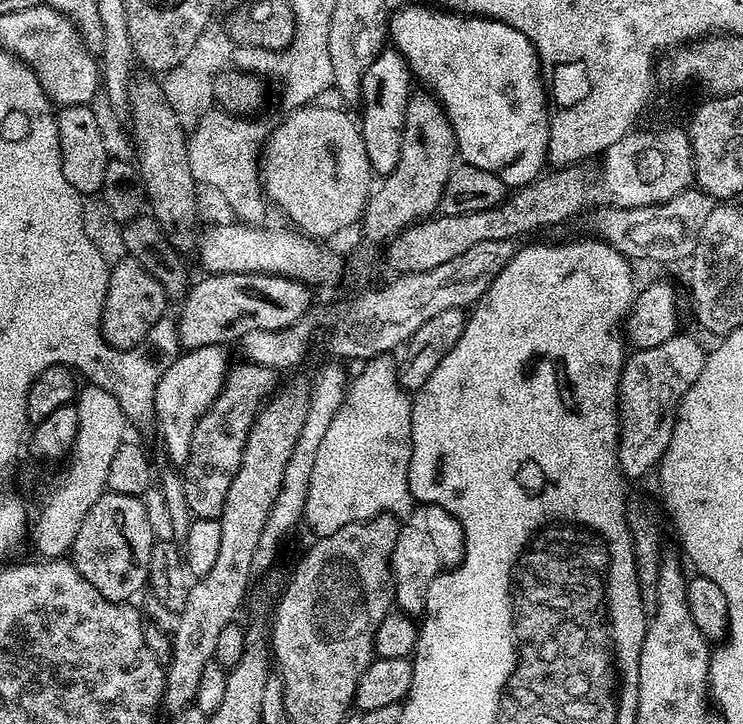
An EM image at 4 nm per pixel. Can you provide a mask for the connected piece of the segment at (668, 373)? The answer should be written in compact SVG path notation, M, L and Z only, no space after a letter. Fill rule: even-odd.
M678 334L670 338L670 342L662 342L662 346L641 348L633 351L625 359L624 371L620 373L620 400L628 409L620 412L620 470L629 481L640 480L648 471L655 469L660 459L670 446L670 438L676 425L676 411L690 386L698 382L698 374L702 374L706 348L703 348L692 336Z

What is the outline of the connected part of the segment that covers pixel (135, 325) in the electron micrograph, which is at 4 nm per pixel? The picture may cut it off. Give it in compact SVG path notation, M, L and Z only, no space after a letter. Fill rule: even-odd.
M127 254L121 257L117 264L111 265L108 273L108 293L100 319L100 332L112 348L131 350L147 341L144 339L147 338L148 331L163 318L170 297L158 279L143 268L142 263Z

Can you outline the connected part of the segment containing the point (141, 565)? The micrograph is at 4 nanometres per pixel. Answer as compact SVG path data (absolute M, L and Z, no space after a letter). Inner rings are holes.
M105 490L98 502L90 506L90 514L82 518L78 538L74 538L70 549L70 559L80 576L86 578L104 598L128 602L133 599L131 596L139 597L148 584L154 535L144 502L139 496Z

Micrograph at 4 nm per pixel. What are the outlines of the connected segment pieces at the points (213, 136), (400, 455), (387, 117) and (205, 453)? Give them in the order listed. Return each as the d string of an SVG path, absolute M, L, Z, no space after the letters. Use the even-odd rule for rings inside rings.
M212 106L194 126L188 139L188 161L197 185L213 188L228 203L237 221L253 226L265 223L264 204L258 171L258 153L266 139L266 128L256 120L233 114L223 107Z
M387 355L375 356L372 360L363 365L364 368L356 377L351 377L344 393L344 401L334 414L334 422L330 422L330 430L326 430L326 438L322 438L322 446L318 446L318 454L314 458L314 470L310 474L310 486L308 487L308 497L306 506L302 509L302 517L308 523L308 528L313 532L313 537L329 536L334 534L334 530L342 530L342 526L358 524L361 520L372 520L376 516L391 514L397 518L404 518L412 511L414 501L410 494L408 485L408 471L410 470L410 454L412 453L412 402L413 397L400 385L400 373L397 361Z
M392 46L377 54L362 78L359 103L364 104L364 113L358 116L358 127L366 146L366 158L370 158L370 166L377 177L390 175L398 164L408 99L414 88L412 84L414 77L408 71L408 63Z
M240 362L240 365L229 367L227 376L213 404L205 410L204 415L196 421L194 438L190 442L190 458L182 466L186 505L195 519L217 519L222 514L222 506L226 502L226 490L230 490L230 482L234 482L234 474L238 474L238 466L242 462L242 454L246 446L246 438L254 426L256 416L265 400L271 397L278 387L277 369L267 368L261 364Z

